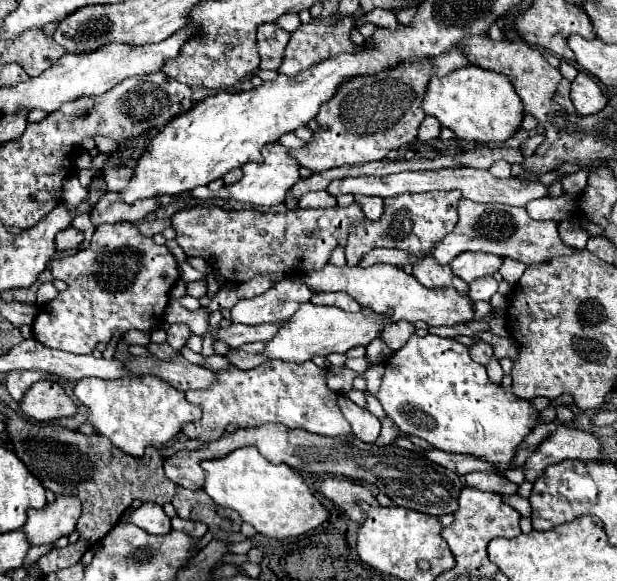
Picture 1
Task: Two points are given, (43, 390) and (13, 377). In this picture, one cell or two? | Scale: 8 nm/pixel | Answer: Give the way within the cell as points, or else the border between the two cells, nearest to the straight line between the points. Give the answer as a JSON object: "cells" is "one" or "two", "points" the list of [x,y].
{"cells":"two","points":[[19,402],[23,398],[23,395],[27,392],[27,389],[29,389],[29,387],[31,387],[33,383],[36,383],[41,379],[53,379]]}

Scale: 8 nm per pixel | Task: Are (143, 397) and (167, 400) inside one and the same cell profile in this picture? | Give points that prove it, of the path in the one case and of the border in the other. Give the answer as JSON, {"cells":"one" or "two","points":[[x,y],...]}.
{"cells":"one","points":[[161,406]]}

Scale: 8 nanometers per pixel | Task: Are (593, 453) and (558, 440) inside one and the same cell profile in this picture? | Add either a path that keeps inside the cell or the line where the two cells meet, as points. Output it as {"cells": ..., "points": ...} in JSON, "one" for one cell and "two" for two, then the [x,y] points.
{"cells":"one","points":[[590,444]]}

